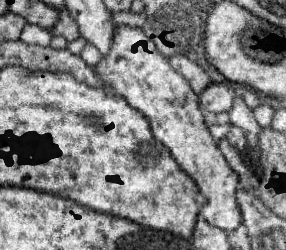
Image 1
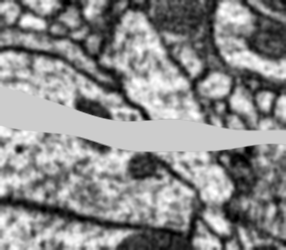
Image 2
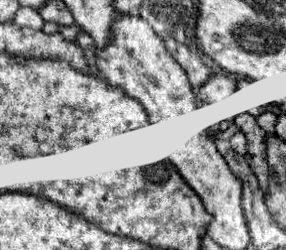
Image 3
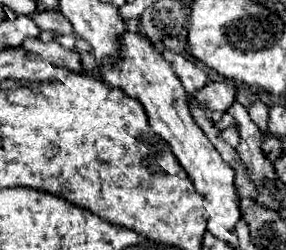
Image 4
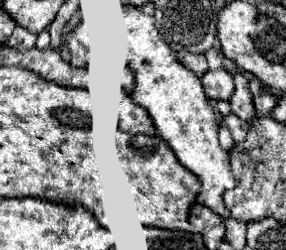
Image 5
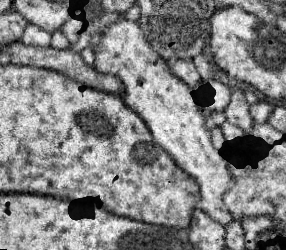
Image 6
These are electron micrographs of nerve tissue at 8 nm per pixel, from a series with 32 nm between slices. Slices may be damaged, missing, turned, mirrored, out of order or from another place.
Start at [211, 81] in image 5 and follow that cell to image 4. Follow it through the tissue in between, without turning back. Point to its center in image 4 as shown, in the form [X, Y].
[217, 97]

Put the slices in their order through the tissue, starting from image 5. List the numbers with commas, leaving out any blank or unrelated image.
5, 6, 2, 1, 3, 4

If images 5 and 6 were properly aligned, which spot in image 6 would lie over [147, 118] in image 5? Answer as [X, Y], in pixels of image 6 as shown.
[144, 128]

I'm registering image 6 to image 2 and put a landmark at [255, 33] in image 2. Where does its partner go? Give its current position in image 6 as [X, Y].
[253, 38]

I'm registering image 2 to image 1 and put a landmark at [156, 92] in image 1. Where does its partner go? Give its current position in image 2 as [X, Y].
[155, 86]

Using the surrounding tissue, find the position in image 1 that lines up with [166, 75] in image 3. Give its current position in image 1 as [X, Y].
[169, 84]

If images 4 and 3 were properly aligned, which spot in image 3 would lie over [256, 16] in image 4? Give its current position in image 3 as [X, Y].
[261, 23]

